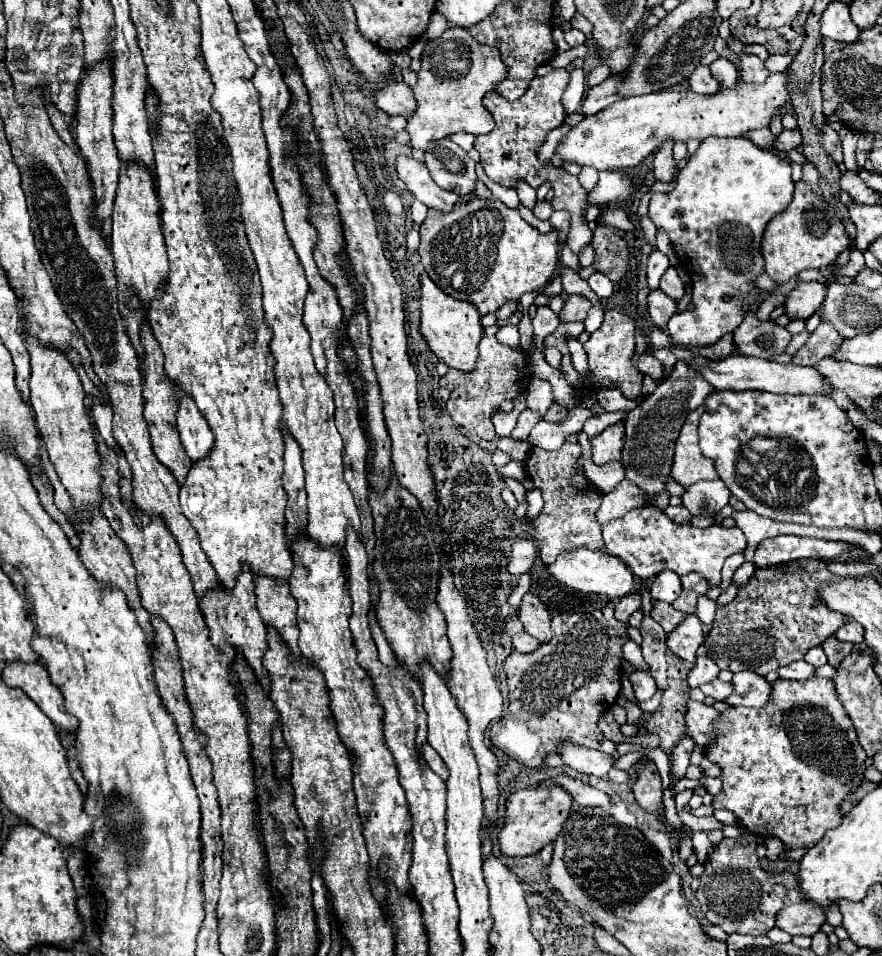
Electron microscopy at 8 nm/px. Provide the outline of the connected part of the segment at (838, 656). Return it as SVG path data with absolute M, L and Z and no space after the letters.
M832 636L832 638L824 640L822 650L824 650L826 658L828 658L828 664L836 668L836 666L844 660L844 656L852 650L852 646L854 646L854 644L850 642L840 642L840 640L836 640L836 638Z

